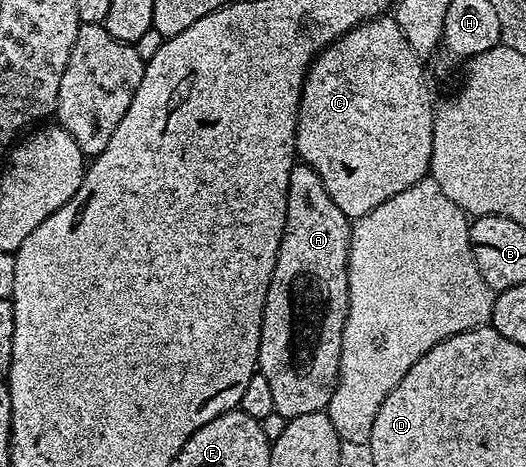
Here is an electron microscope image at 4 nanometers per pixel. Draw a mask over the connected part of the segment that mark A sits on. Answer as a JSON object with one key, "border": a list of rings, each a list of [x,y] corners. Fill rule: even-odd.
{"border":[[[303,162],[293,164],[286,194],[286,226],[266,294],[258,346],[258,370],[270,386],[274,412],[282,414],[287,421],[302,414],[325,411],[330,398],[336,393],[342,330],[348,313],[348,251],[352,226],[353,221],[338,210],[334,198],[330,198],[326,186],[322,186],[322,178],[314,174],[312,167]]]}

